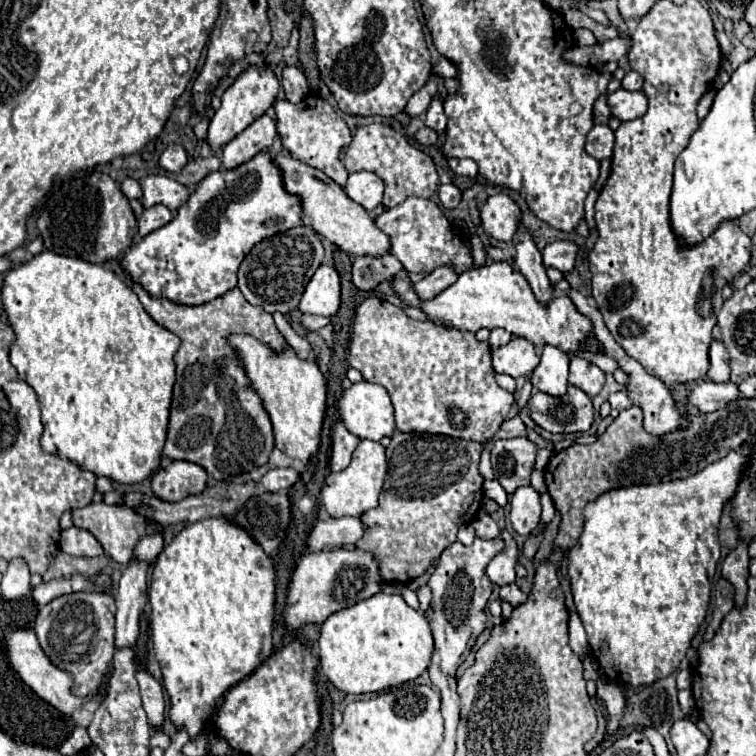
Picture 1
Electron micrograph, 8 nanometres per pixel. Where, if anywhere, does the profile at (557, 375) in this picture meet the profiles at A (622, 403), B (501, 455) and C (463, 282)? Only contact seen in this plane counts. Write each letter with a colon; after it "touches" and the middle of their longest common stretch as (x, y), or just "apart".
A: apart
B: apart
C: touches (556, 348)

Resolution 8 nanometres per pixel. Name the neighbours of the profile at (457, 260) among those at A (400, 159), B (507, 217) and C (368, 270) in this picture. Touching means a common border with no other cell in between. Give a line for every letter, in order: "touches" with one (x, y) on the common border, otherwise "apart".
A: touches (407, 198)
B: apart
C: touches (397, 259)

